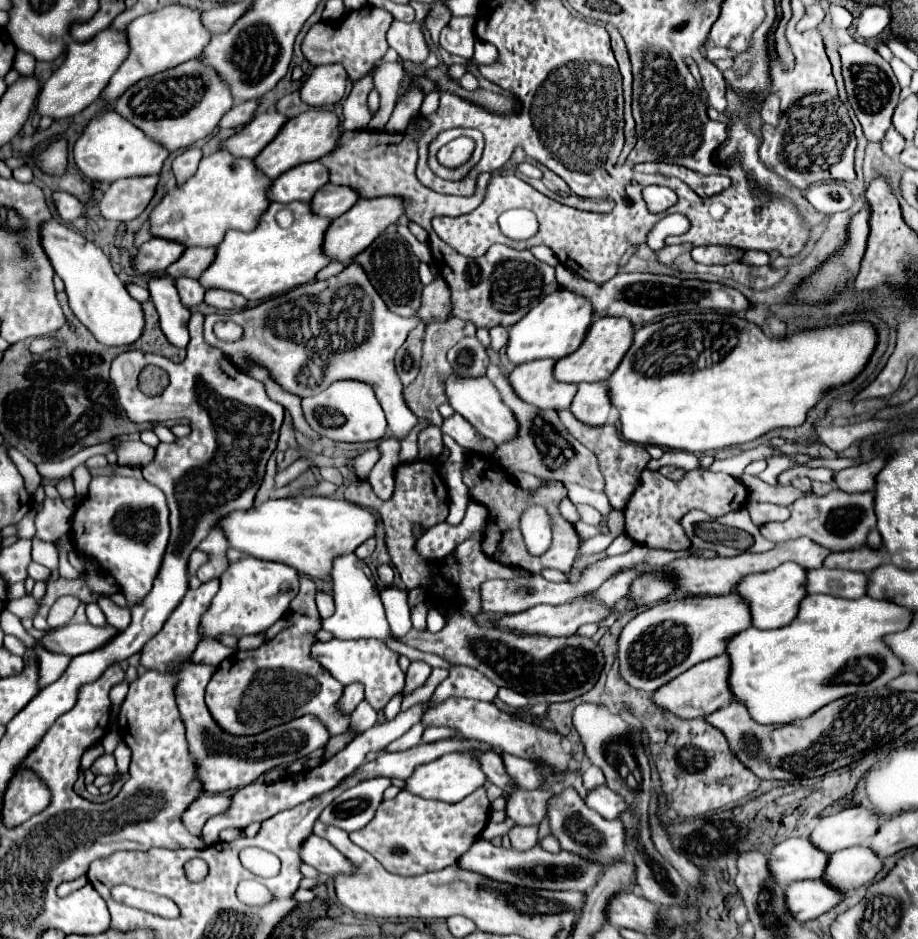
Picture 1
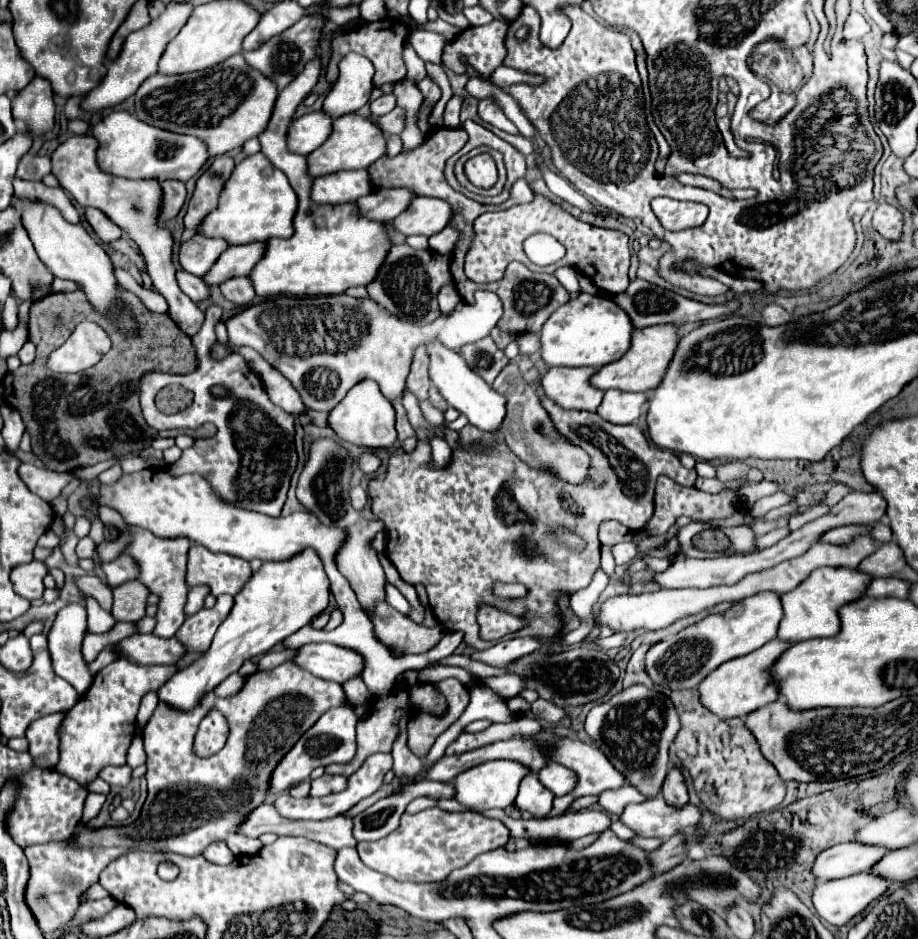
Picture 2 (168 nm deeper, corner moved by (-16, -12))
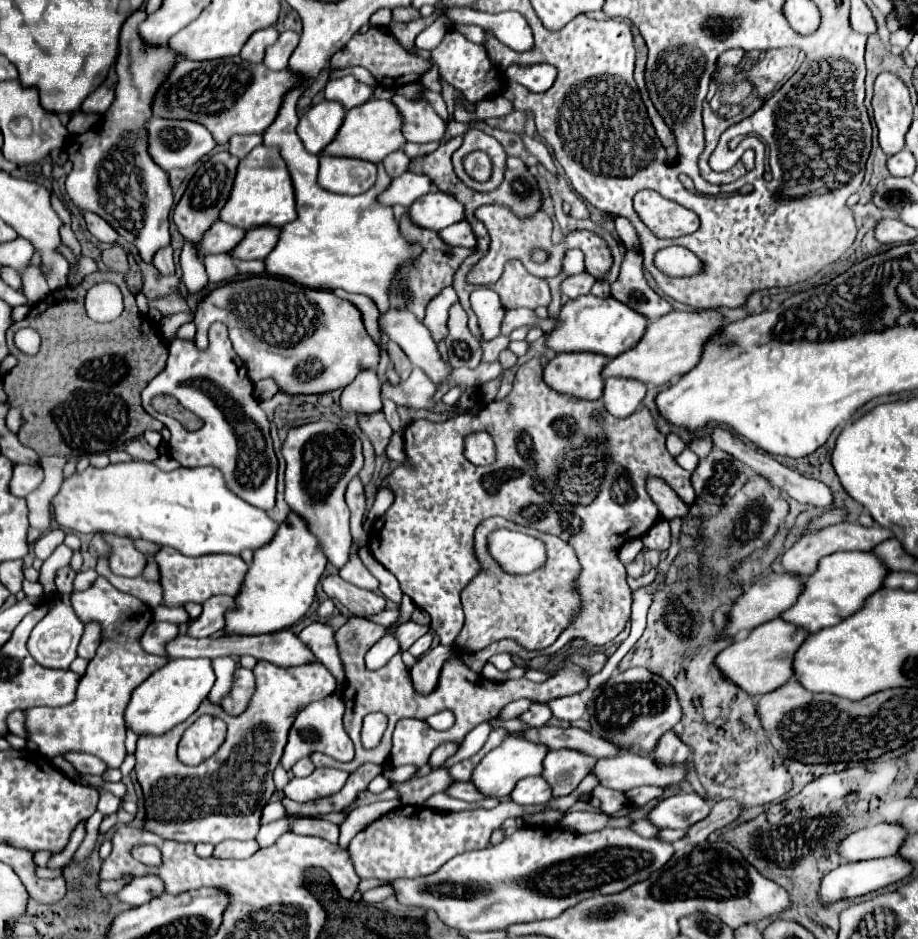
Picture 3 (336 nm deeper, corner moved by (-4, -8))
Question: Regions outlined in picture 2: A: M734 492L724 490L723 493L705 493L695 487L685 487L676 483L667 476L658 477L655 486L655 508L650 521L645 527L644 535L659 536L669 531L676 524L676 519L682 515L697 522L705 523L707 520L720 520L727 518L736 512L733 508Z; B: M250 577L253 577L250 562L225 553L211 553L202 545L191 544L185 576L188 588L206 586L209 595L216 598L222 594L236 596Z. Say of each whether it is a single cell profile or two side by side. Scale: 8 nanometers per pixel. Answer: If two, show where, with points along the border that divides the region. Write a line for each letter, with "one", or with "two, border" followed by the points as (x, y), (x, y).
A: one
B: one

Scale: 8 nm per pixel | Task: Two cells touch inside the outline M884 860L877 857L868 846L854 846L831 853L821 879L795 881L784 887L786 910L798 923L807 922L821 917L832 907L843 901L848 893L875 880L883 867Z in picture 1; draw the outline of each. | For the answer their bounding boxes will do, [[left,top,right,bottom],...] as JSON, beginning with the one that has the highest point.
[[823,846,884,897],[784,879,843,923]]

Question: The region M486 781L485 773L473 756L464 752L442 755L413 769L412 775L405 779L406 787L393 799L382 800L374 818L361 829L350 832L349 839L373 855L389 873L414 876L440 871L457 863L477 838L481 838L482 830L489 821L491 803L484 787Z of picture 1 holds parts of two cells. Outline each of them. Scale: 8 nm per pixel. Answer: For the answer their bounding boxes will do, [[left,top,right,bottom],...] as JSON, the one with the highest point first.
[[403,752,486,803],[349,786,490,876]]

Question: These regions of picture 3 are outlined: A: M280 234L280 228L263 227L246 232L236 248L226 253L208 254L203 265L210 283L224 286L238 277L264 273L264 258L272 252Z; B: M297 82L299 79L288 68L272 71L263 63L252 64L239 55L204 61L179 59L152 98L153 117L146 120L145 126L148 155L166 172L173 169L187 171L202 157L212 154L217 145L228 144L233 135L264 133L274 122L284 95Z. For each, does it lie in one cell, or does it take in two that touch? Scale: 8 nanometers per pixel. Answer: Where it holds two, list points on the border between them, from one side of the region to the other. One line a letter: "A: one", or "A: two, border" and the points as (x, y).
A: two, border (228, 253), (242, 260), (262, 260)
B: two, border (153, 117), (198, 121), (211, 134), (216, 145)

